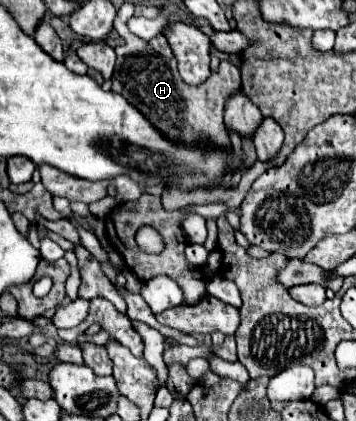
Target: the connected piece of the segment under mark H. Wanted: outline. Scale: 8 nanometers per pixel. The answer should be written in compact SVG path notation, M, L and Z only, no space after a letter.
M122 26L124 30L124 44L122 46L116 46L116 70L112 74L112 90L122 94L128 102L132 102L158 130L162 130L168 138L172 140L180 140L180 142L212 142L212 144L218 144L218 146L230 146L230 138L228 138L228 132L226 132L226 126L224 126L224 118L222 118L222 112L224 112L224 102L226 102L226 94L230 94L230 90L238 90L240 86L240 70L238 66L232 62L232 60L222 60L220 62L220 70L218 72L212 72L202 84L198 86L188 86L180 74L178 74L178 66L176 66L176 60L172 58L170 64L164 56L158 56L158 52L152 52L150 44L134 34L130 34L126 30L126 26Z

